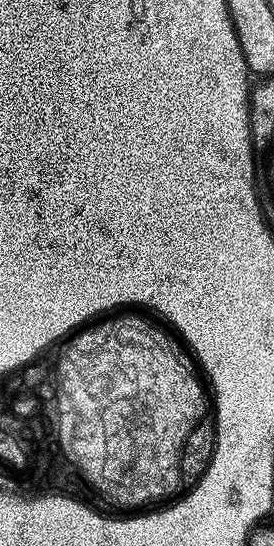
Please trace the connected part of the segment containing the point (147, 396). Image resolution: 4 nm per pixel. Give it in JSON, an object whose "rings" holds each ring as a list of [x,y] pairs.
{"rings":[[[110,315],[110,325],[98,325],[98,329],[82,333],[82,337],[78,337],[78,341],[66,349],[66,358],[62,360],[62,445],[66,445],[66,453],[70,453],[70,457],[82,465],[82,469],[86,469],[86,477],[90,477],[90,481],[94,481],[102,493],[110,493],[114,501],[138,505],[138,501],[150,501],[150,497],[162,497],[162,493],[170,493],[170,489],[174,489],[174,481],[178,481],[178,449],[182,449],[182,437],[190,433],[190,425],[194,425],[194,420],[207,416],[207,413],[208,393],[199,366],[187,346],[177,336],[169,337],[160,326],[142,317]]]}

